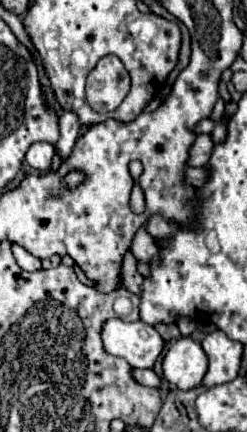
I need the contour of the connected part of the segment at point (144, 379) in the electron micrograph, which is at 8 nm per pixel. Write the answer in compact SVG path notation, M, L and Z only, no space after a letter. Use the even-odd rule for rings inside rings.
M132 369L132 377L140 385L148 385L148 387L158 387L160 385L160 377L152 369Z

